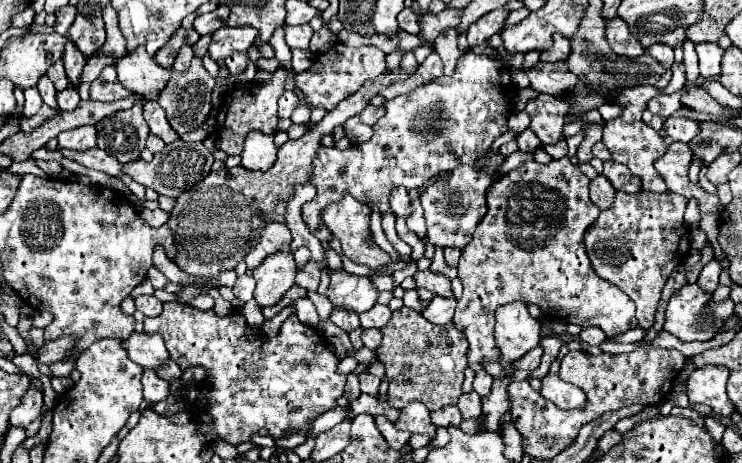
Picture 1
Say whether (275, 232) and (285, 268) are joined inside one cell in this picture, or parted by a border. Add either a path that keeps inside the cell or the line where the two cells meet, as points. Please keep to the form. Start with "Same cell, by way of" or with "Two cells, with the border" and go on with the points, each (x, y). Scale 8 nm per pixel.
Two cells, with the border (250, 272), (258, 267), (266, 257), (278, 251), (291, 252)

